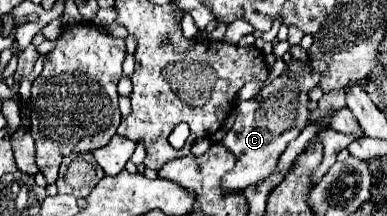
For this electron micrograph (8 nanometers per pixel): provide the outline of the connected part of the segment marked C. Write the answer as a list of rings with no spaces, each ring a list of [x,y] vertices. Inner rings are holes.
[[[293,61],[289,65],[289,73],[261,89],[255,101],[241,101],[237,105],[235,125],[221,139],[221,145],[229,153],[233,153],[237,161],[233,171],[223,177],[221,193],[241,193],[249,185],[261,183],[277,169],[279,157],[285,151],[287,143],[299,137],[299,133],[307,125],[307,91],[311,91],[317,83],[319,75],[313,69],[307,69],[307,65],[303,65],[301,61]]]

